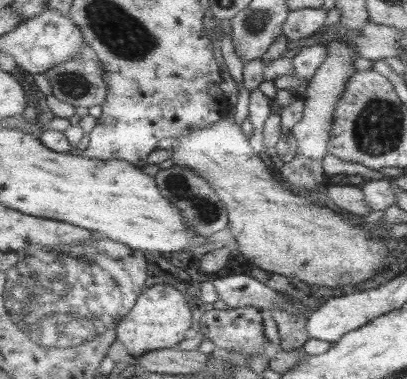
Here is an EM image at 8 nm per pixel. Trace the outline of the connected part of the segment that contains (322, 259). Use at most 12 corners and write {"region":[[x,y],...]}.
{"region":[[228,118],[177,137],[211,182],[235,253],[265,273],[352,287],[387,245],[293,194]]}

